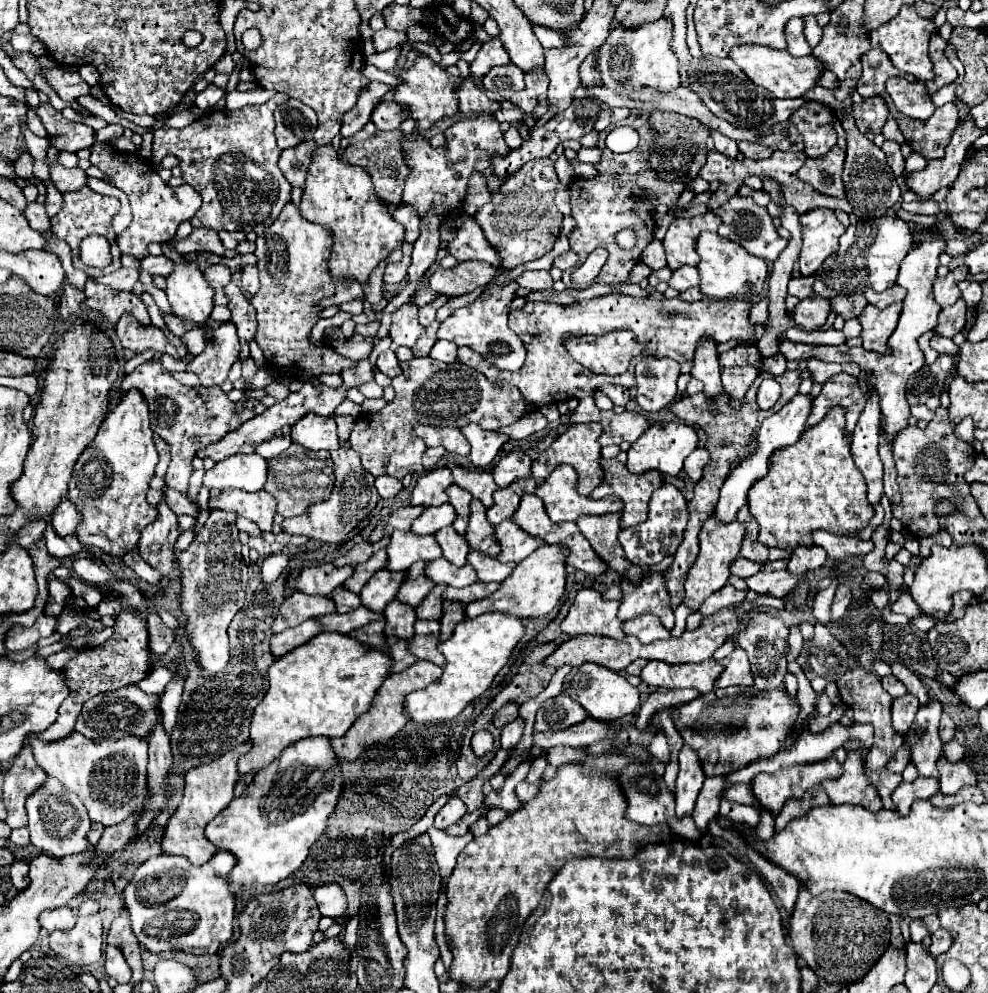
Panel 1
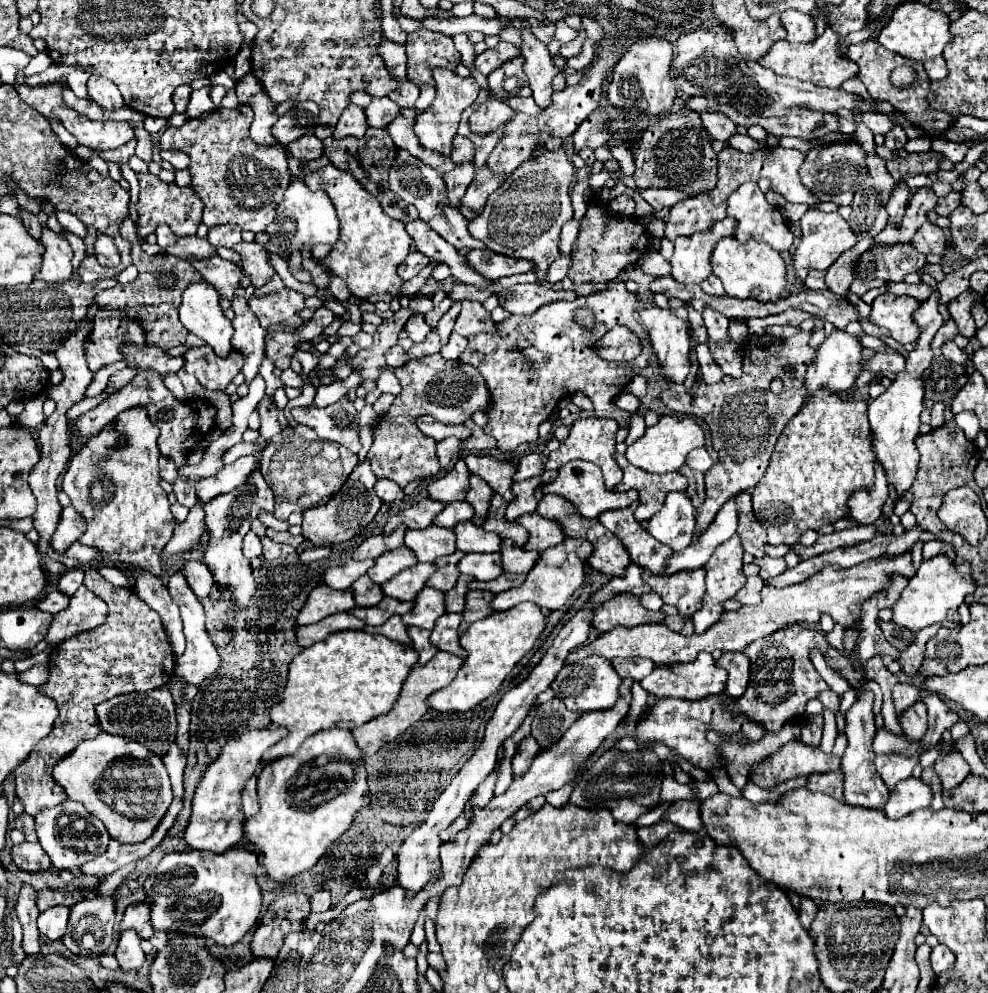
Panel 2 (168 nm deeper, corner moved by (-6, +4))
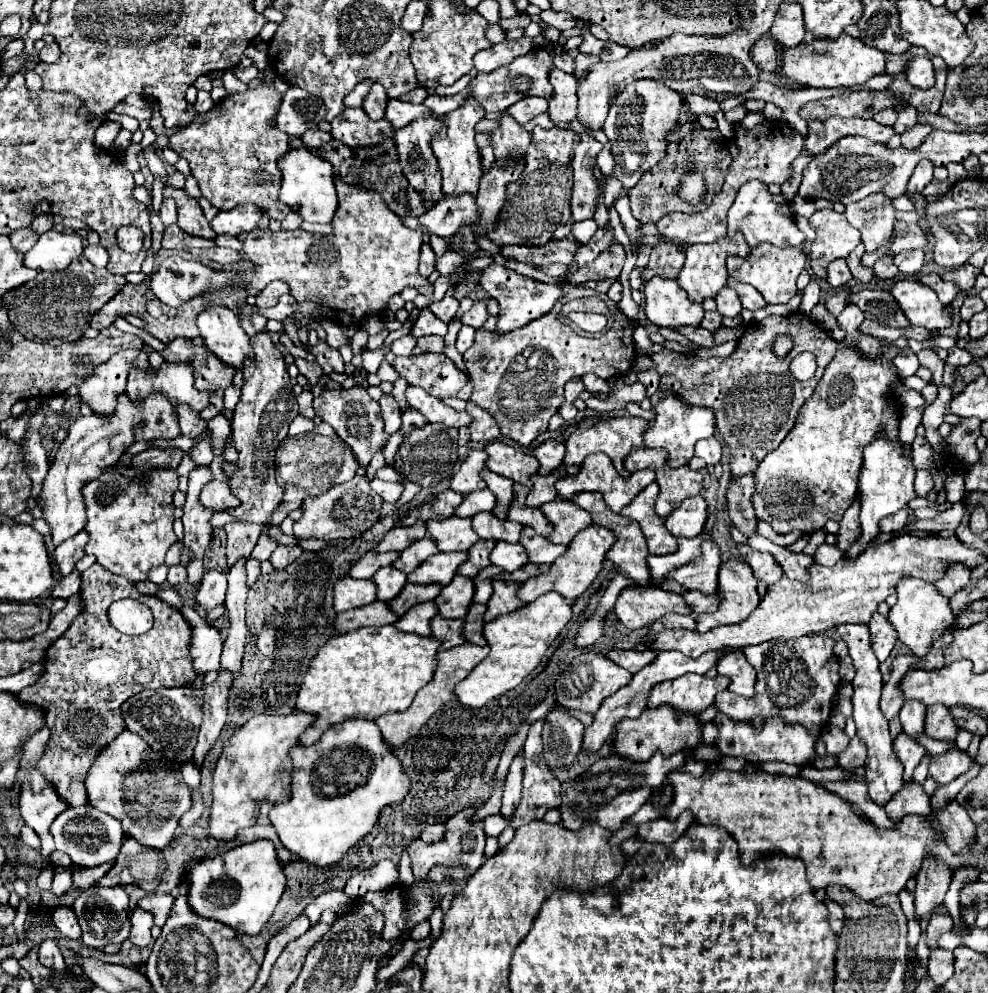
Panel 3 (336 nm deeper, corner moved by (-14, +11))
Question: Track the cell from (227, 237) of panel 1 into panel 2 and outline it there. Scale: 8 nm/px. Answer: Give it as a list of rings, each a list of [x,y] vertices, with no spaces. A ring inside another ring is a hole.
[[[223,225],[223,227],[213,227],[209,229],[207,241],[215,247],[235,247],[241,243],[241,227],[235,225]]]

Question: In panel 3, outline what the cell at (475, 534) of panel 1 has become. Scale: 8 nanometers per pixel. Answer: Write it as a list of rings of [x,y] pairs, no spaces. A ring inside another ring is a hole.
[[[515,484],[513,490],[515,490],[515,498],[513,498],[513,504],[509,510],[509,520],[519,522],[523,526],[531,526],[541,536],[549,536],[553,532],[553,524],[547,520],[547,516],[541,512],[541,508],[529,508],[525,504],[529,488]]]

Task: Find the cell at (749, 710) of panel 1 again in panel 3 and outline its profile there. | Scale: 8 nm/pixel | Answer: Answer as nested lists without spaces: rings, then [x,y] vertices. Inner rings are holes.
[[[655,708],[655,710],[643,710],[643,714],[637,720],[621,720],[615,728],[613,738],[613,750],[617,756],[633,760],[633,762],[645,762],[655,752],[661,752],[663,756],[671,756],[675,752],[685,750],[687,746],[695,746],[701,738],[699,722],[695,720],[675,720],[675,712],[671,708]]]

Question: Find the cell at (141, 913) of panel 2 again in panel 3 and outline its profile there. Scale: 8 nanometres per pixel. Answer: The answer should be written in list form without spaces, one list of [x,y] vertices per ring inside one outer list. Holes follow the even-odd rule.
[[[147,894],[139,906],[149,910],[153,916],[155,916],[155,924],[157,926],[163,926],[167,916],[169,916],[169,910],[173,906],[173,894]]]

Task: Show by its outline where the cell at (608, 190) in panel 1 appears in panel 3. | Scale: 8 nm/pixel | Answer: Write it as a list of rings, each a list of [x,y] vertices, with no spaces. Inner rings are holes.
[[[613,244],[609,246],[605,252],[601,252],[591,264],[579,268],[571,278],[569,282],[579,286],[579,284],[585,284],[585,282],[599,282],[599,280],[605,280],[605,278],[613,278],[617,280],[621,270],[623,270],[623,262],[625,262],[625,252],[619,244]]]

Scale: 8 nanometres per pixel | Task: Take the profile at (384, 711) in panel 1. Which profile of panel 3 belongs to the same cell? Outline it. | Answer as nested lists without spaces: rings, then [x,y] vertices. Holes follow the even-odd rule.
[[[465,642],[465,644],[461,644],[459,648],[451,648],[451,650],[441,652],[439,666],[437,666],[437,670],[435,670],[433,680],[419,690],[419,696],[415,696],[411,708],[409,708],[407,712],[391,712],[391,714],[379,716],[379,720],[375,720],[375,722],[379,724],[379,728],[381,728],[381,732],[383,732],[385,740],[387,740],[387,744],[393,744],[395,748],[399,748],[399,746],[405,744],[409,738],[417,736],[419,730],[425,726],[425,722],[427,722],[435,712],[439,712],[447,702],[451,702],[451,698],[455,696],[455,694],[453,694],[455,686],[457,686],[463,678],[467,678],[469,672],[471,672],[481,660],[487,658],[487,654],[489,654],[489,646],[477,646],[477,644],[471,644],[471,642]]]

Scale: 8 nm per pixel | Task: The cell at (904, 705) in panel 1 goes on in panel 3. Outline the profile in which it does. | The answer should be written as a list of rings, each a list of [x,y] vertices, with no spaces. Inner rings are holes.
[[[935,704],[935,708],[927,708],[927,736],[933,740],[953,742],[957,738],[957,724],[949,714],[949,708]]]

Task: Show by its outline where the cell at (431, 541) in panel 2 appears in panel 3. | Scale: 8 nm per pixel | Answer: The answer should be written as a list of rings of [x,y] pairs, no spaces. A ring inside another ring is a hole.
[[[451,516],[445,520],[429,520],[427,534],[437,540],[441,552],[465,552],[477,540],[477,532],[471,528],[471,518]]]

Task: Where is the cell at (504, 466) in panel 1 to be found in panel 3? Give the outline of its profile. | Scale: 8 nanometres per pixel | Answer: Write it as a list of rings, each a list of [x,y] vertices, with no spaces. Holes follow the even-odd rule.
[[[547,440],[543,442],[537,450],[535,450],[535,458],[539,460],[539,472],[541,474],[547,474],[547,472],[553,472],[561,466],[563,462],[563,456],[565,456],[565,444],[559,442],[559,440]]]

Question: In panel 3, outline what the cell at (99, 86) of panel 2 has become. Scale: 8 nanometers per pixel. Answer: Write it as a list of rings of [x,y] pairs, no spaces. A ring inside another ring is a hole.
[[[129,94],[125,100],[121,100],[115,108],[113,108],[117,114],[127,114],[127,116],[133,116],[135,120],[143,122],[143,120],[151,120],[153,116],[153,110],[151,110],[151,104],[147,98],[143,96],[137,96],[137,94]]]

